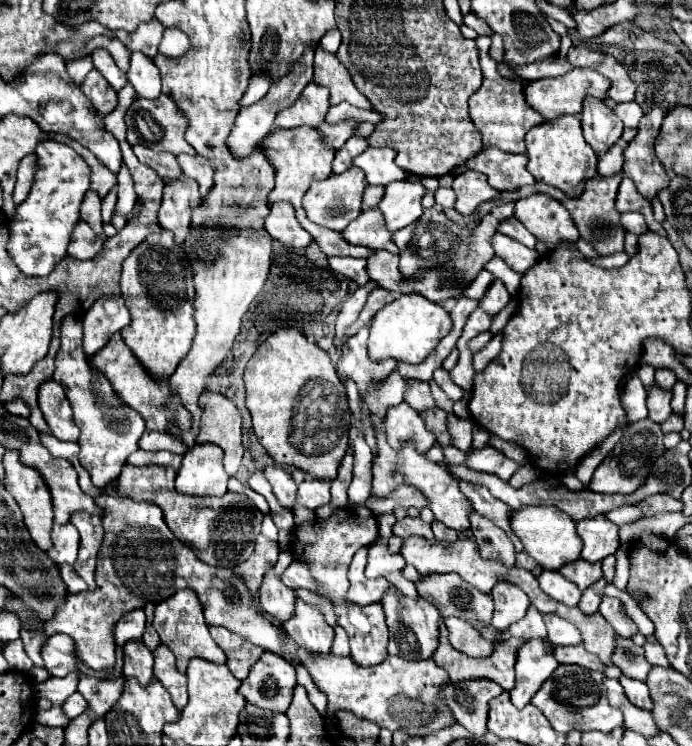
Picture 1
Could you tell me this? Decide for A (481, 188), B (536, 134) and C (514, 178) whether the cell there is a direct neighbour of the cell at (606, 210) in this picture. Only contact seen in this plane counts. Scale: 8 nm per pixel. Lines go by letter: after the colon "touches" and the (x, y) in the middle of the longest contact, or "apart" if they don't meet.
A: apart
B: touches (583, 190)
C: apart

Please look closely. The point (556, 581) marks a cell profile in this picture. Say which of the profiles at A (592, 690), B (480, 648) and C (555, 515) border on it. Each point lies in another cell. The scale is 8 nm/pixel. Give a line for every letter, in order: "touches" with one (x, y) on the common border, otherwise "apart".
A: apart
B: apart
C: touches (550, 570)

